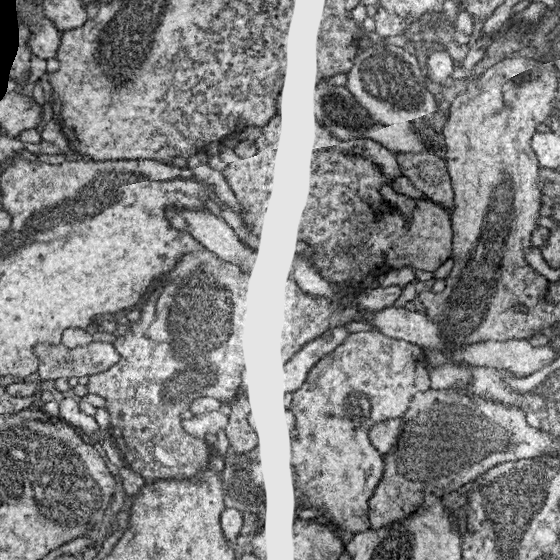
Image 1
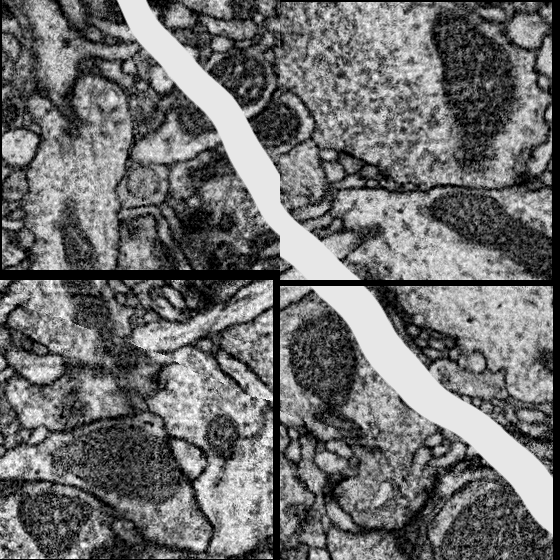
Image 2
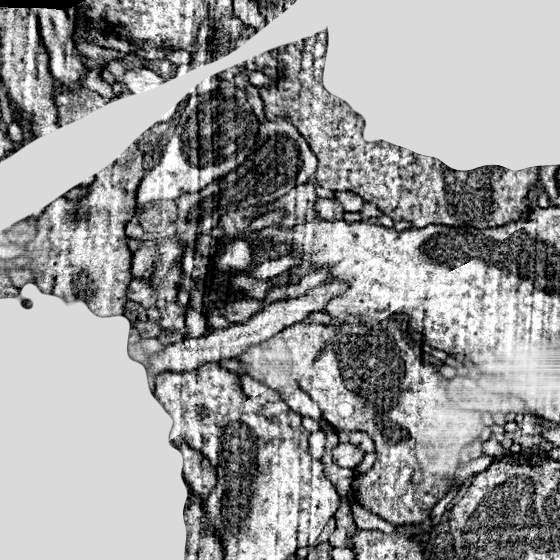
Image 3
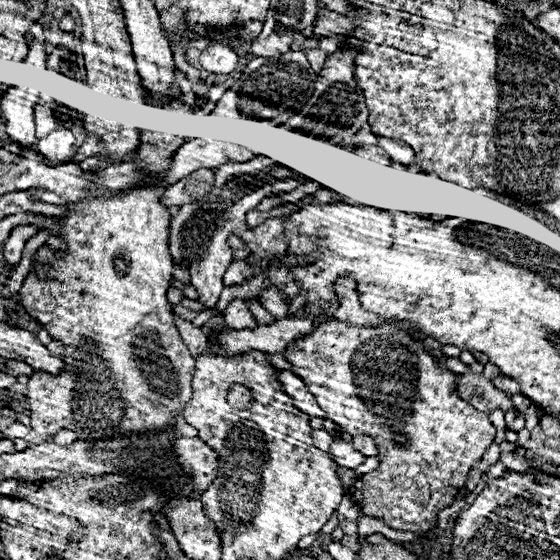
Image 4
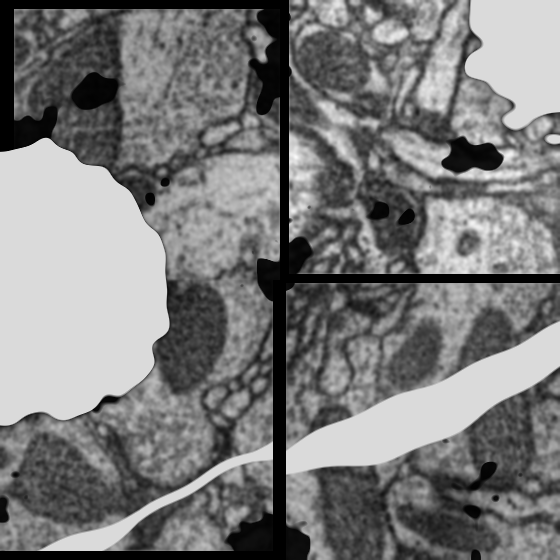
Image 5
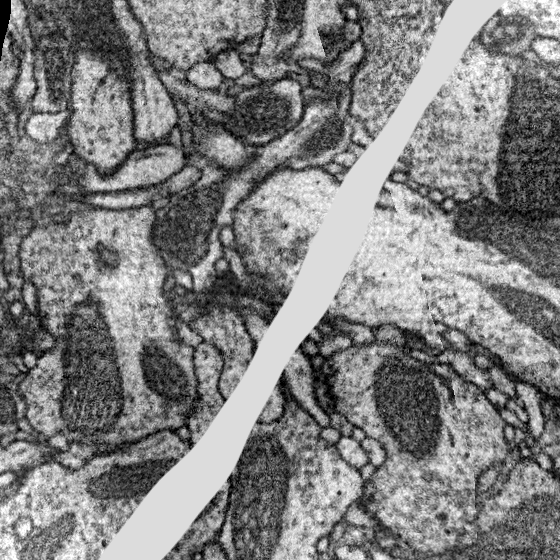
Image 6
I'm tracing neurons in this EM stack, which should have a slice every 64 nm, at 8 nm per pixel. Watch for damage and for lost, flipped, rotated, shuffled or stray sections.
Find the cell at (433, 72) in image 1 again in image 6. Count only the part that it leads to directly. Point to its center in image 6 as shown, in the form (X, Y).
(204, 76)

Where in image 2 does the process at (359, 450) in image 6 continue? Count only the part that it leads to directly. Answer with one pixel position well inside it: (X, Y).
(332, 464)

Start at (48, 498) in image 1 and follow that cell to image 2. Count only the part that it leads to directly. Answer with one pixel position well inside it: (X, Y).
(525, 539)

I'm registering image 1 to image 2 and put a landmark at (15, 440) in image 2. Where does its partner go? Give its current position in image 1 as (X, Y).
(556, 425)

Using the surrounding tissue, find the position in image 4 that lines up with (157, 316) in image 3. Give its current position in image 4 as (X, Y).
(198, 299)

